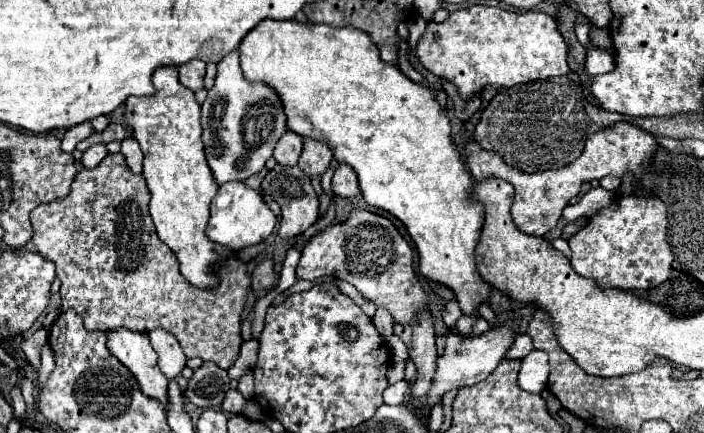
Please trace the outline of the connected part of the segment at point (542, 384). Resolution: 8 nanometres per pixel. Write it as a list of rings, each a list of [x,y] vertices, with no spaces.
[[[531,351],[521,359],[517,385],[529,393],[541,393],[547,387],[549,377],[549,355],[545,351]]]

